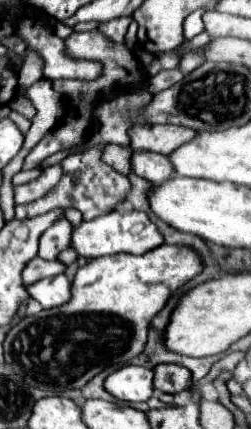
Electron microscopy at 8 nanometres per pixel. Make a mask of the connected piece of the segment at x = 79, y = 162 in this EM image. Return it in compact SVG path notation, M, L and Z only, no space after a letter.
M102 142L98 146L92 146L88 148L86 152L82 154L72 154L68 158L62 160L62 168L64 168L64 176L62 180L58 182L58 188L54 188L48 196L44 196L42 200L36 200L36 202L30 202L30 204L22 204L22 206L16 206L16 218L22 220L22 218L34 218L34 216L40 216L40 214L46 214L48 210L52 208L78 208L84 216L84 220L92 220L94 216L102 216L110 210L114 210L120 202L126 200L128 192L130 192L130 180L122 174L118 174L112 166L108 166L106 162L102 162L102 154L104 154L104 148L108 144Z

